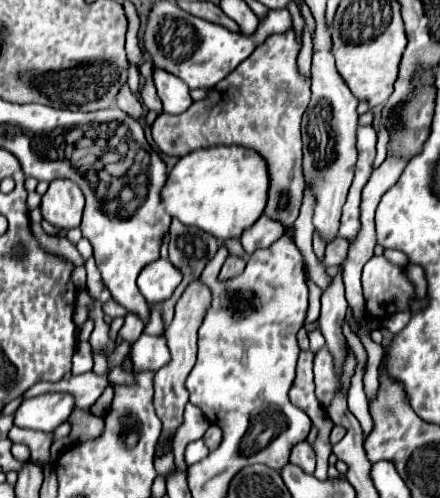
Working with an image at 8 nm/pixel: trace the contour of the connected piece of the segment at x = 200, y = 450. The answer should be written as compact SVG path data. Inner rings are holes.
M194 440L194 442L190 442L190 444L186 446L186 464L188 464L188 466L190 466L190 464L196 464L196 462L200 462L202 458L206 458L206 454L208 454L208 448L206 448L204 440Z

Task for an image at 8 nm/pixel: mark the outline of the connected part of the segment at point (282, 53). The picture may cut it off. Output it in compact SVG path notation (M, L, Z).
M290 28L282 34L270 34L232 74L224 78L218 86L208 90L208 96L200 102L194 102L184 114L168 116L160 114L152 126L152 136L158 148L168 156L182 156L188 150L208 148L208 146L246 146L256 150L268 164L270 174L270 188L268 188L268 202L264 214L284 228L290 228L298 218L298 210L302 206L302 138L300 138L300 120L310 100L310 82L304 80L296 70L296 54L300 50L300 34Z

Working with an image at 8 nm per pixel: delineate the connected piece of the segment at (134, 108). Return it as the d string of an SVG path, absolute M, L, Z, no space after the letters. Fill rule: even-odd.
M124 84L124 86L120 88L120 92L116 94L116 106L118 106L120 110L124 110L126 114L130 114L132 118L140 118L140 116L144 114L138 96L132 94L132 90L128 88L128 84Z

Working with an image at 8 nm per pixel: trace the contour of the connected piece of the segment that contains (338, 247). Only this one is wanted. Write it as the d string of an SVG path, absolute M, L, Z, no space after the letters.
M338 238L338 240L334 240L330 246L326 246L324 264L326 264L326 266L342 264L344 258L346 258L346 254L348 254L348 240L346 240L346 238Z

